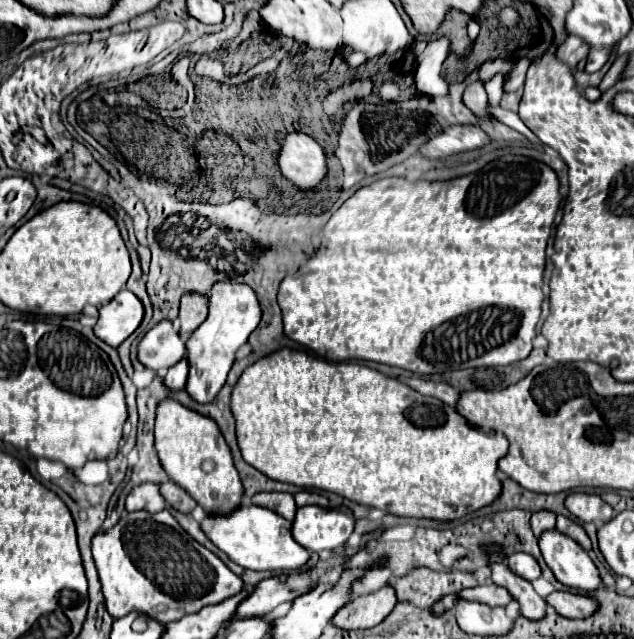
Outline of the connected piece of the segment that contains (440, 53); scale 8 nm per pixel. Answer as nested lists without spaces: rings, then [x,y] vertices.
[[[448,37],[434,39],[426,45],[416,61],[414,81],[420,93],[428,95],[448,95],[449,84],[440,77],[440,63],[444,63],[446,55],[450,53]]]

